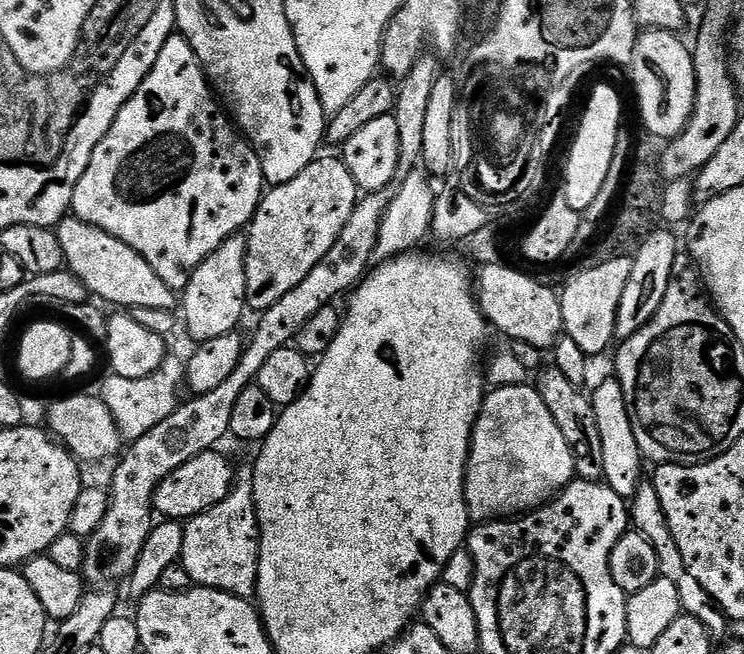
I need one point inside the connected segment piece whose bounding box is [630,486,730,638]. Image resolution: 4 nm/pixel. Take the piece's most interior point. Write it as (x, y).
(646, 515)

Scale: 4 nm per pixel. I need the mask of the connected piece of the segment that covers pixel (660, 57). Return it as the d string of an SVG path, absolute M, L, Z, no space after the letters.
M657 28L637 35L630 71L636 87L636 100L640 103L640 120L649 137L669 142L684 133L690 122L696 97L696 71L692 61L692 48L680 41L674 32Z

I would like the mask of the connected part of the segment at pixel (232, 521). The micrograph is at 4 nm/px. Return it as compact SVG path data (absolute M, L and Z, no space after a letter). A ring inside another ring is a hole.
M244 470L241 476L239 473L231 494L225 500L184 524L179 563L193 585L251 601L256 594L259 553L260 527L252 497L252 474Z

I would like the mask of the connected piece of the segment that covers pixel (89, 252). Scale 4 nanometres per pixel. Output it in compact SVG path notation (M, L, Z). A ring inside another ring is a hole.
M65 218L56 225L58 242L62 246L62 254L67 271L72 272L87 286L89 293L108 304L117 304L117 309L131 310L145 308L146 310L166 310L172 312L177 307L178 296L173 288L166 286L158 274L126 242L106 234L101 228L92 224L84 224L75 218Z

